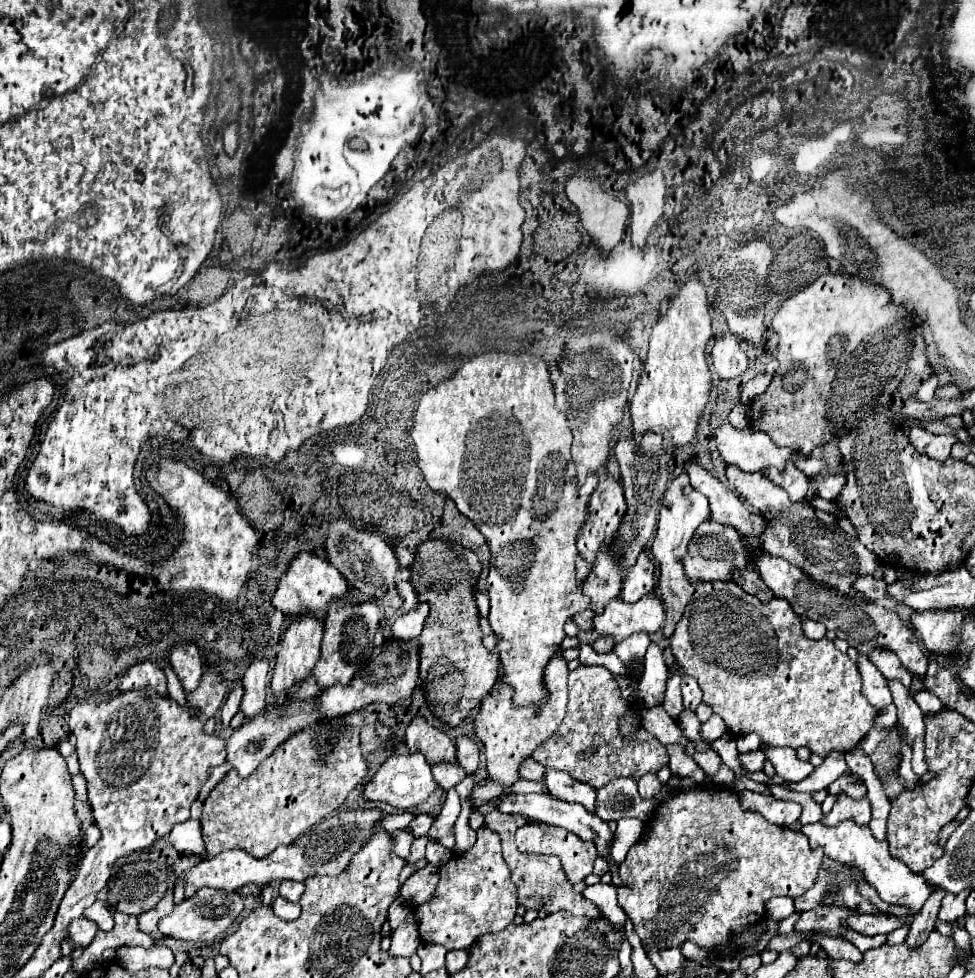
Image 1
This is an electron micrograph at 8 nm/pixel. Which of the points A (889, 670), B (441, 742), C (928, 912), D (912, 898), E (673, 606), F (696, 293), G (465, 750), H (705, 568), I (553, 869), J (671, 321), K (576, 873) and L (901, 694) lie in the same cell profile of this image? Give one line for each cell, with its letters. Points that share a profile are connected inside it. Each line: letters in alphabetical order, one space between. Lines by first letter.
A
B
C
D
E
F J
G
H
I
K
L

